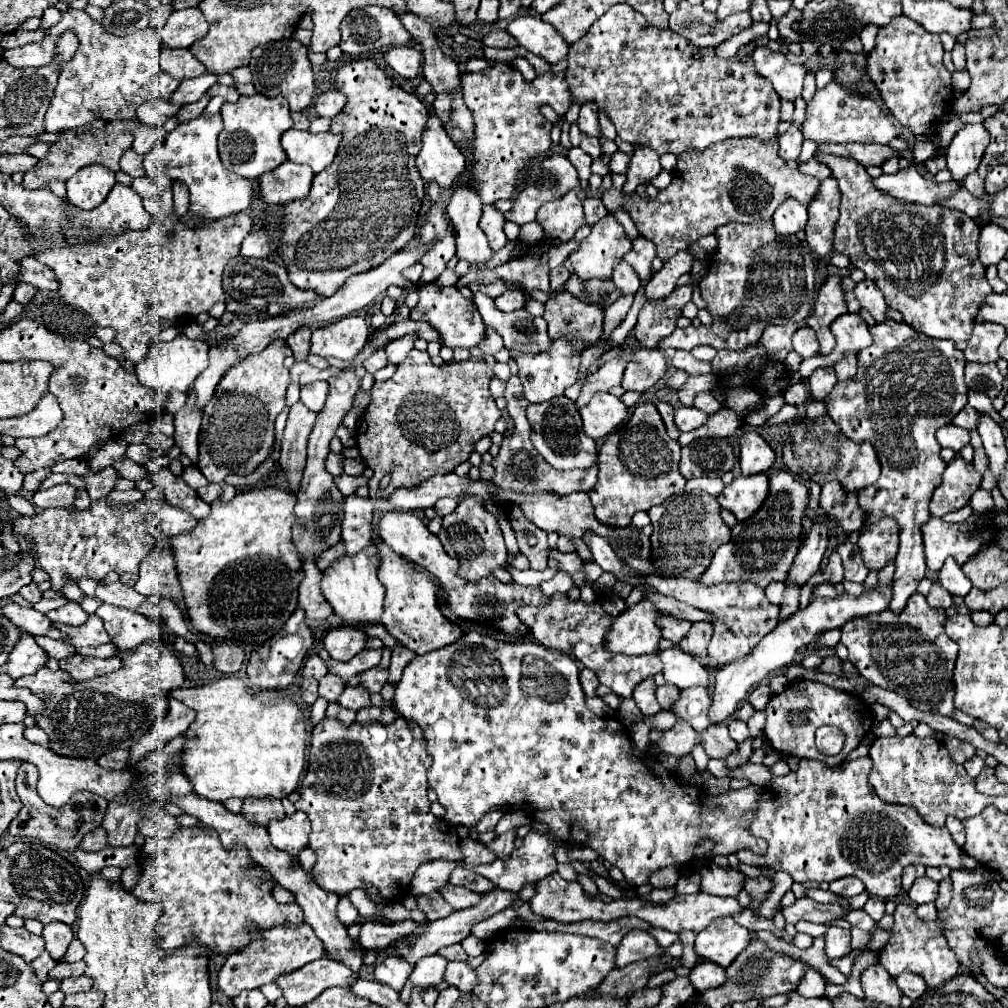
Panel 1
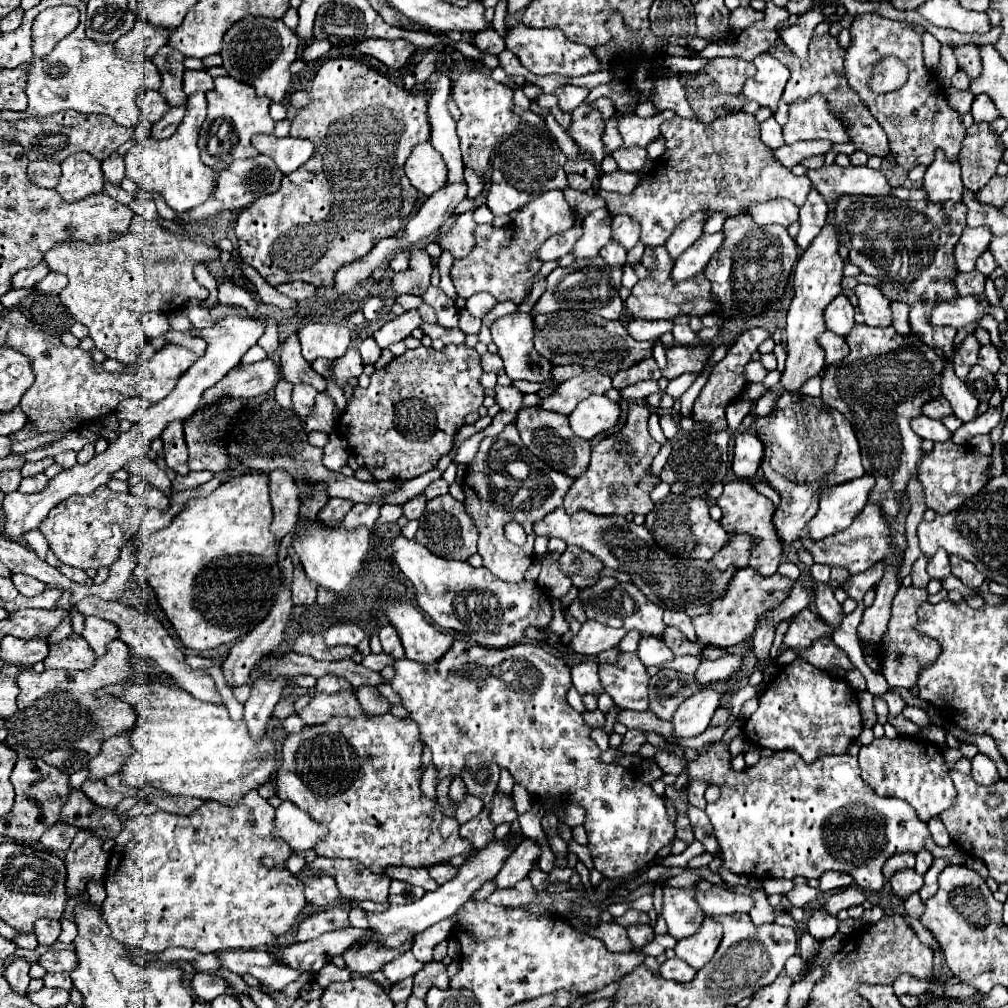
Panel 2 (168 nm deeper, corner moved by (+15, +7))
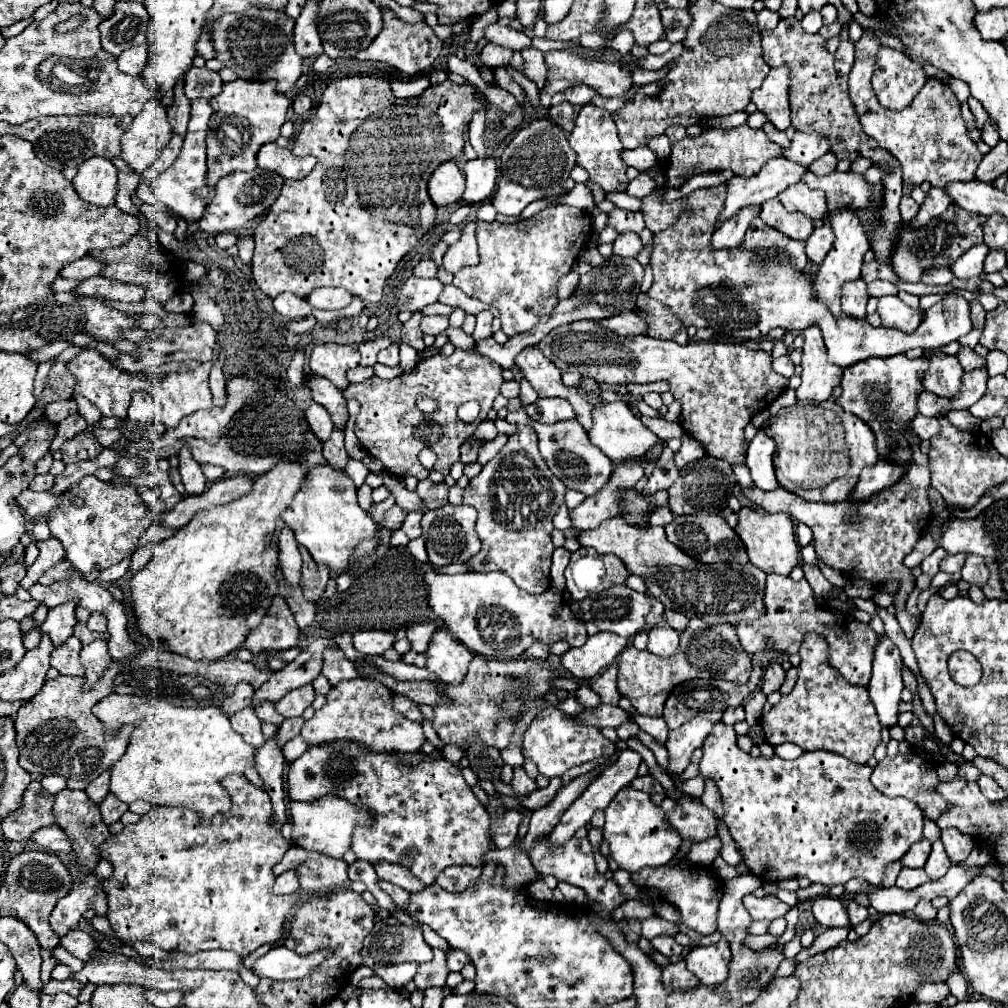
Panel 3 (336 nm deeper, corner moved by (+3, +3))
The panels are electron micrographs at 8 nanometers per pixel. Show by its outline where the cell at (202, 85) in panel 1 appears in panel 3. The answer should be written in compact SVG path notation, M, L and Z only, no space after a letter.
M149 100L121 138L121 158L141 174L157 160L171 134L173 132L167 122L167 108L157 100Z

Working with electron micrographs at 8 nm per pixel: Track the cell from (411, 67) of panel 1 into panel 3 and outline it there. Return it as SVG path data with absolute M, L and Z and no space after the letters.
M391 10L387 14L383 14L383 20L385 20L385 28L373 40L373 44L369 44L369 48L365 48L357 54L357 60L385 62L385 64L397 68L399 72L403 72L407 76L415 76L421 70L427 70L435 62L435 58L441 54L443 42L433 34L433 30L425 22L405 24Z

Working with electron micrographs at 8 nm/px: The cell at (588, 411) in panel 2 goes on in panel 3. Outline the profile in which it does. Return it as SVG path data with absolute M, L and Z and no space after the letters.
M607 402L603 406L597 406L593 410L593 428L587 432L587 436L591 444L595 444L613 462L643 458L657 442L657 436L647 426L643 426L643 422L631 412L625 402Z

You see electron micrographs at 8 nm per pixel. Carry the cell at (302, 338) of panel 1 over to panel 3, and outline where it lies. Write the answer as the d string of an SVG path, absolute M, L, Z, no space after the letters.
M311 374L309 380L307 380L307 386L311 390L311 398L325 406L327 412L331 414L335 426L345 426L347 424L347 404L345 404L345 398L343 398L343 392L329 380L317 376L317 374Z

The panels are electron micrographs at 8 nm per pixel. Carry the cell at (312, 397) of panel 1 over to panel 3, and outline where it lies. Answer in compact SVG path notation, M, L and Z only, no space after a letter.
M313 402L313 404L307 408L305 416L307 416L309 426L311 426L313 432L317 434L317 438L319 438L319 440L327 440L329 434L331 434L331 430L333 430L333 420L331 420L329 412L325 412L325 408L321 408L319 404Z

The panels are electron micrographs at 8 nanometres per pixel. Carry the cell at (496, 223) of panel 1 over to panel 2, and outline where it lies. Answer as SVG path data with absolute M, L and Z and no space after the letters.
M473 212L461 214L447 234L439 236L441 250L449 252L453 258L465 258L473 250L473 228L475 228Z

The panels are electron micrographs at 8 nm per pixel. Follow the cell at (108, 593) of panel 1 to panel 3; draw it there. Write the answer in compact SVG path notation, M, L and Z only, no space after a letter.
M63 560L63 562L59 562L57 566L49 568L49 570L39 578L39 584L49 586L49 584L53 584L53 582L57 582L57 580L67 580L69 576L71 576L71 564L69 564L67 560Z

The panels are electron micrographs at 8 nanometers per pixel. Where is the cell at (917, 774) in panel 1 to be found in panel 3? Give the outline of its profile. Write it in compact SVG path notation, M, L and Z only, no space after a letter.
M897 752L895 758L885 756L881 762L877 762L877 766L873 770L873 776L871 776L871 782L875 784L875 788L879 788L889 798L903 796L903 798L913 800L921 808L921 812L925 814L925 818L929 818L933 822L937 822L937 818L941 816L941 812L947 810L945 798L937 792L937 784L941 780L937 776L935 766L929 760L925 760L921 754L917 754L917 752L909 752L909 754Z

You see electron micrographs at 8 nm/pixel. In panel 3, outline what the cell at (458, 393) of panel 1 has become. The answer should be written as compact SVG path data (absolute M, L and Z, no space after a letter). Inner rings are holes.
M455 348L451 356L437 354L425 358L411 372L405 372L393 380L381 380L373 376L365 382L349 384L343 396L347 400L355 398L361 404L361 412L355 424L355 436L359 438L361 446L371 456L379 458L389 474L399 478L415 476L417 480L425 480L429 470L419 464L417 454L423 448L431 448L437 454L435 470L447 476L449 468L459 460L459 446L475 432L479 422L485 420L493 408L493 400L503 384L501 372L503 368L487 356ZM417 396L437 400L437 410L431 414L421 412L417 408ZM469 400L477 400L481 404L481 412L475 422L465 424L457 418L457 408Z

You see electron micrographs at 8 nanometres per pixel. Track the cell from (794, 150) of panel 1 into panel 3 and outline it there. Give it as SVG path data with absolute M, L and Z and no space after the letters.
M765 124L763 126L763 130L765 130L765 134L767 134L767 138L771 140L771 142L775 142L775 144L779 144L781 148L789 148L789 144L791 144L791 140L787 138L787 134L785 132L781 132L781 130L777 130L777 128L773 128L773 124Z

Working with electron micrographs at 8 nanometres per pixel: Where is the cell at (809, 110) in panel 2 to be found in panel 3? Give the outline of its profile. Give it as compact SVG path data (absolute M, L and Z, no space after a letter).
M795 132L791 140L791 148L783 150L783 156L787 160L807 166L827 152L829 152L829 138L823 136L821 132L809 132L809 134Z

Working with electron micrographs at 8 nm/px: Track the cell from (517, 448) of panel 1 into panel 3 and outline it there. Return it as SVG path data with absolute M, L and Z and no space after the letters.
M519 424L499 454L489 460L481 474L471 478L463 504L477 510L475 530L483 542L479 554L467 564L475 572L501 570L525 592L541 594L551 586L549 566L553 554L553 514L565 504L565 484L547 468L537 450L537 434L529 424Z

